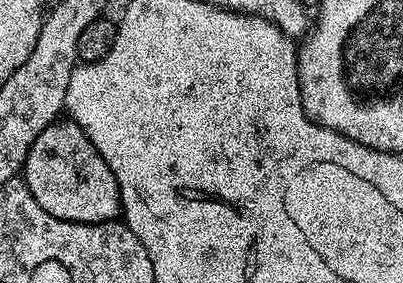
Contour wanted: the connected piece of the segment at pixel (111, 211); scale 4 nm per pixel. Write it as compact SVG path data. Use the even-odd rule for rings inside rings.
M58 121L47 125L31 145L23 168L23 178L31 197L51 217L72 219L75 223L103 223L122 214L119 185L103 157L91 141L72 121Z

